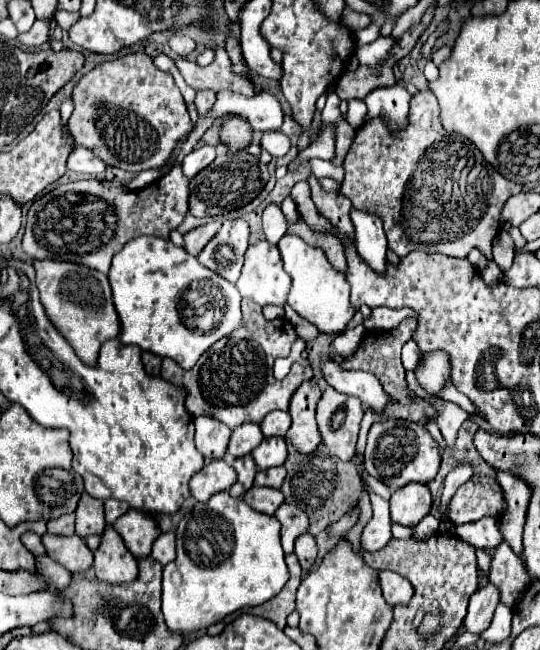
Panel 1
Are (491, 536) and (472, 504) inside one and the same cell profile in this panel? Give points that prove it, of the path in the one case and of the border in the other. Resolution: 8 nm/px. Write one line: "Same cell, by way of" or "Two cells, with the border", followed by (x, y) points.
Two cells, with the border (454, 526), (479, 521), (483, 517), (492, 517), (498, 522)

